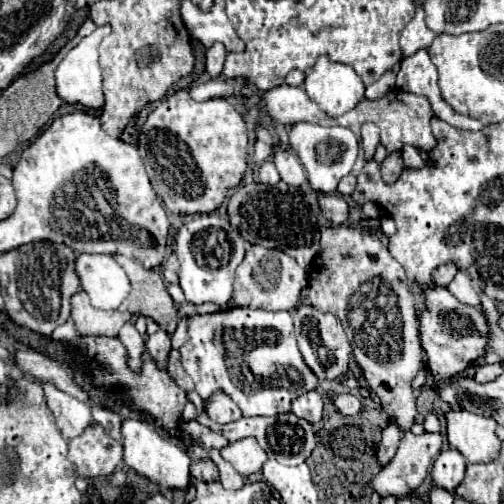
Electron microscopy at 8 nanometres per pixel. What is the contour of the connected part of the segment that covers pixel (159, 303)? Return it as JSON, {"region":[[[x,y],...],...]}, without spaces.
{"region":[[[114,255],[114,259],[120,263],[120,267],[126,271],[132,291],[124,305],[120,307],[138,307],[142,315],[154,319],[162,331],[172,335],[176,331],[178,323],[178,311],[176,303],[166,291],[166,283],[158,271],[148,271],[140,263],[124,257],[124,255]]]}

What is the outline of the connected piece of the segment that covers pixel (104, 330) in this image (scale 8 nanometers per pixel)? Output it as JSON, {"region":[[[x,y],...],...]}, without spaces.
{"region":[[[84,291],[72,297],[72,319],[82,337],[112,337],[112,311],[94,309]]]}

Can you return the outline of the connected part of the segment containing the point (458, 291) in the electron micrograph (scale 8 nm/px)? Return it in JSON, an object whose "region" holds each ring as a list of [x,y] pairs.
{"region":[[[456,273],[456,277],[452,279],[452,283],[448,285],[448,291],[460,301],[460,303],[466,303],[466,305],[472,305],[474,309],[478,309],[480,313],[484,313],[482,309],[482,303],[480,303],[480,295],[478,291],[472,287],[472,281],[466,273]]]}

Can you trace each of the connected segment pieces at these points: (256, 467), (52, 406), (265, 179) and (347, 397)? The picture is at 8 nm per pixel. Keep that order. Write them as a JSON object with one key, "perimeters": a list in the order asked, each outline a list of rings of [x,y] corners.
{"perimeters":[[[[246,437],[234,443],[228,443],[220,449],[224,461],[228,461],[242,477],[258,473],[266,461],[266,451],[256,443],[256,439]]],[[[40,381],[40,385],[46,393],[48,409],[56,417],[56,425],[58,425],[60,433],[64,435],[64,439],[78,437],[80,431],[84,431],[84,427],[88,427],[88,423],[92,423],[90,405],[80,403],[78,399],[66,395],[64,391],[56,389],[48,381]]],[[[264,161],[262,163],[262,167],[260,167],[260,171],[258,171],[258,181],[260,183],[266,183],[266,185],[278,185],[278,181],[280,181],[280,175],[278,175],[278,171],[276,171],[276,167],[274,167],[274,161]]],[[[342,393],[342,395],[338,395],[338,397],[334,399],[334,405],[338,407],[338,411],[340,411],[342,415],[356,415],[356,413],[362,409],[360,399],[358,399],[356,395],[352,395],[352,393]]]]}

